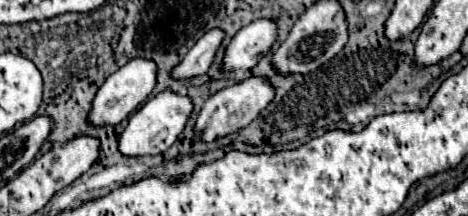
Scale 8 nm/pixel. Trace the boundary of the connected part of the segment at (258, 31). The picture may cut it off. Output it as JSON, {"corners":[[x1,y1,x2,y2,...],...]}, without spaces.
{"corners":[[263,17,263,19,251,21,229,43,229,47,225,51,223,67,227,71,253,69,259,63,259,57,263,57,271,49,275,39,277,39,277,21,275,19]]}

